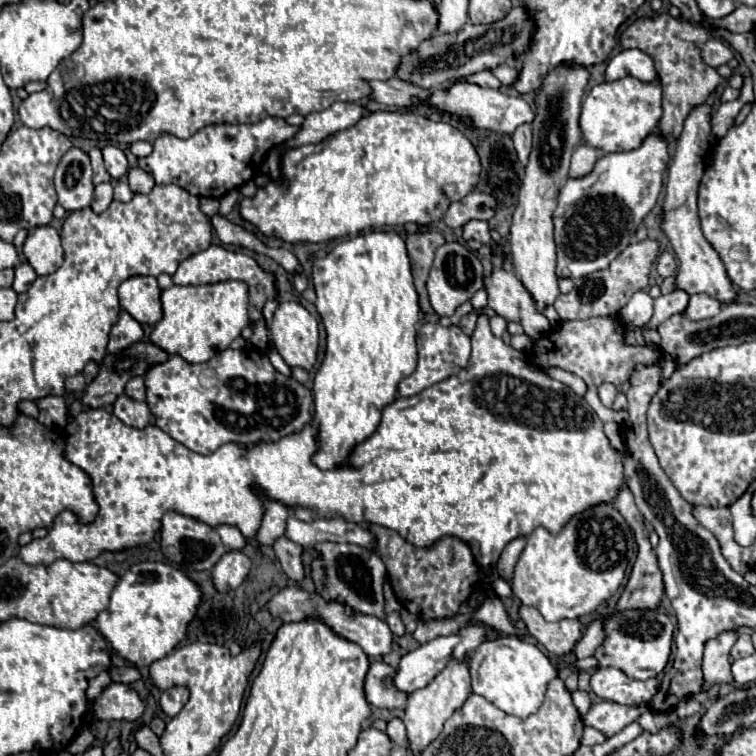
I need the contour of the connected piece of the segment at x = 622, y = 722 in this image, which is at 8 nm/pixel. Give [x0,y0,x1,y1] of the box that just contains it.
[584,701,648,737]

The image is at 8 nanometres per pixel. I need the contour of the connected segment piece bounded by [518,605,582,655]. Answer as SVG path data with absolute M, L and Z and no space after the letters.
M520 605L520 619L526 623L530 635L540 641L550 653L566 655L574 649L576 641L582 637L582 625L578 621L562 619L554 623L546 623L536 607Z

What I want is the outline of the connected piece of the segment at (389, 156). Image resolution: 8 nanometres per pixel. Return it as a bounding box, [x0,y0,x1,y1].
[240,111,480,243]

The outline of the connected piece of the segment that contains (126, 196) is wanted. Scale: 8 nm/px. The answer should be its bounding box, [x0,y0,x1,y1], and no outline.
[114,179,134,201]

